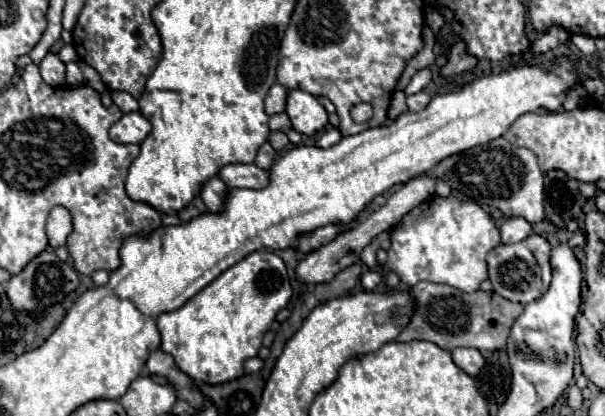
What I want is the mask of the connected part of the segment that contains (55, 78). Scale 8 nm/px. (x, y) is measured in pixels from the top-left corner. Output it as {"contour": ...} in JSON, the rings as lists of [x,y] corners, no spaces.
{"contour":[[[55,53],[45,55],[45,59],[39,63],[39,71],[47,85],[51,87],[65,85],[65,63]]]}

